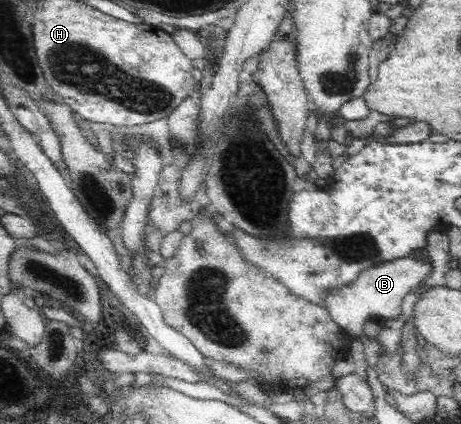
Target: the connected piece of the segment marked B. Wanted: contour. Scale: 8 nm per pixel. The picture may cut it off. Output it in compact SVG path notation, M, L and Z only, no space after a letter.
M413 256L396 257L362 269L348 284L323 290L319 300L337 328L356 339L364 334L363 325L367 320L373 317L387 320L399 316L402 312L401 302L404 296L420 284L428 272L430 267L422 261L417 261Z

